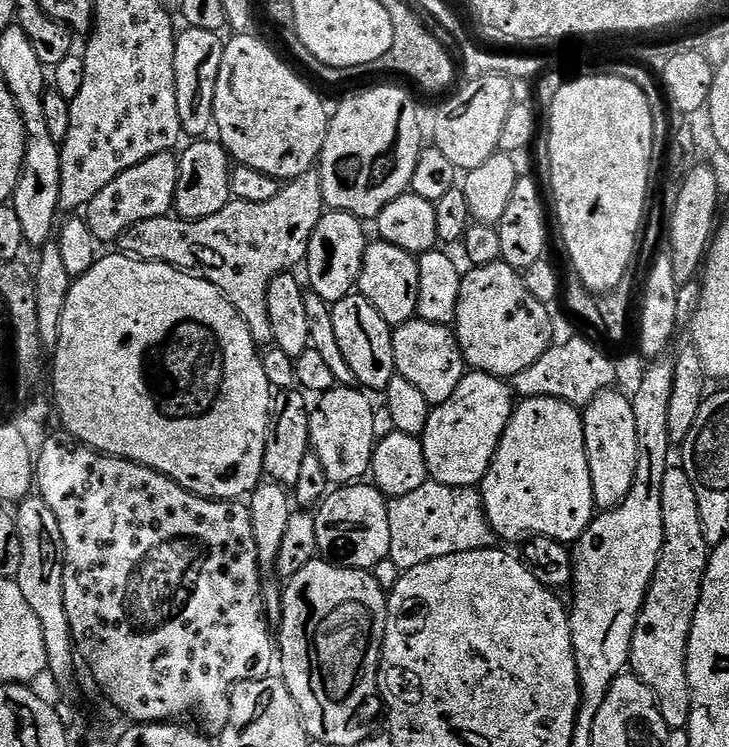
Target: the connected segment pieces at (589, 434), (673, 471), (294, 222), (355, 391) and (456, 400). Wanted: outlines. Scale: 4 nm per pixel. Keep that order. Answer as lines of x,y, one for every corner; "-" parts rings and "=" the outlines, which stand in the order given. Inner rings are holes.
609,390
598,394
583,409
586,458
590,462
590,482
597,509
616,508
634,486
634,470
638,462
638,434
634,430
634,410
627,395
=
669,467
666,478
662,478
662,522
664,545
634,626
630,668
642,683
650,686
669,729
687,729
692,713
692,691
686,674
688,639
700,601
700,587
708,569
710,545
702,538
698,498
683,467
=
313,170
287,181
267,202
231,199
210,218
182,220
175,214
146,218
120,236
118,252
135,260
173,264
209,280
238,310
257,346
272,344
268,291
280,272
292,272
305,263
311,235
326,211
322,178
=
337,386
323,393
319,397
320,405
311,409
311,451
318,454
318,462
322,462
322,470
326,470
329,485
354,484
369,475
377,438
374,434
375,407
367,398
359,387
=
475,370
464,375
458,390
428,413
422,439
429,477
444,486
479,486
510,422
513,407
514,393
501,377

